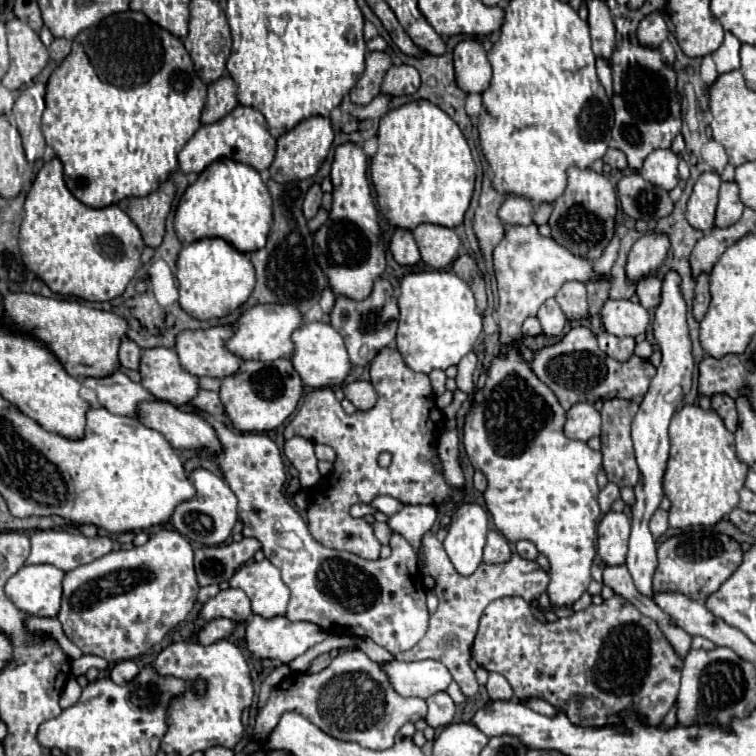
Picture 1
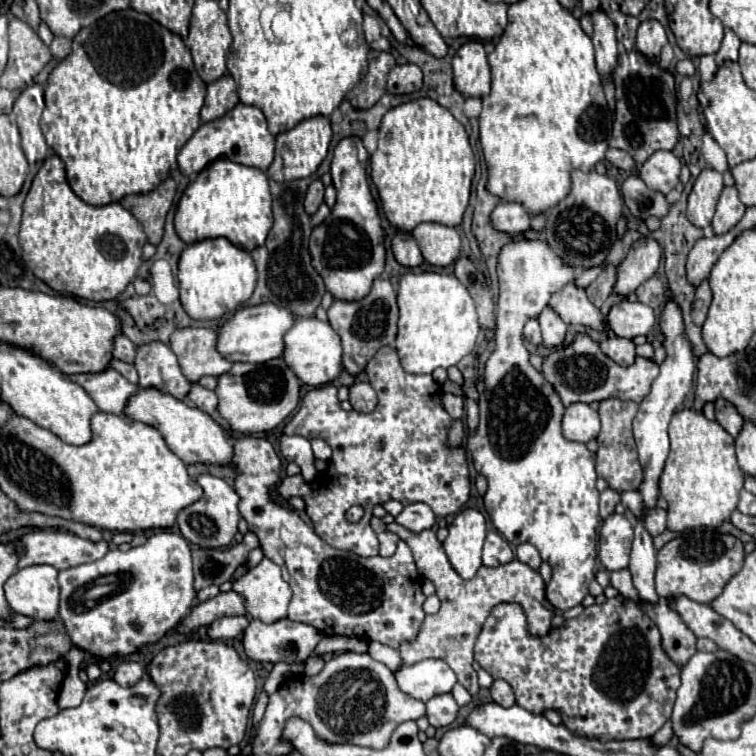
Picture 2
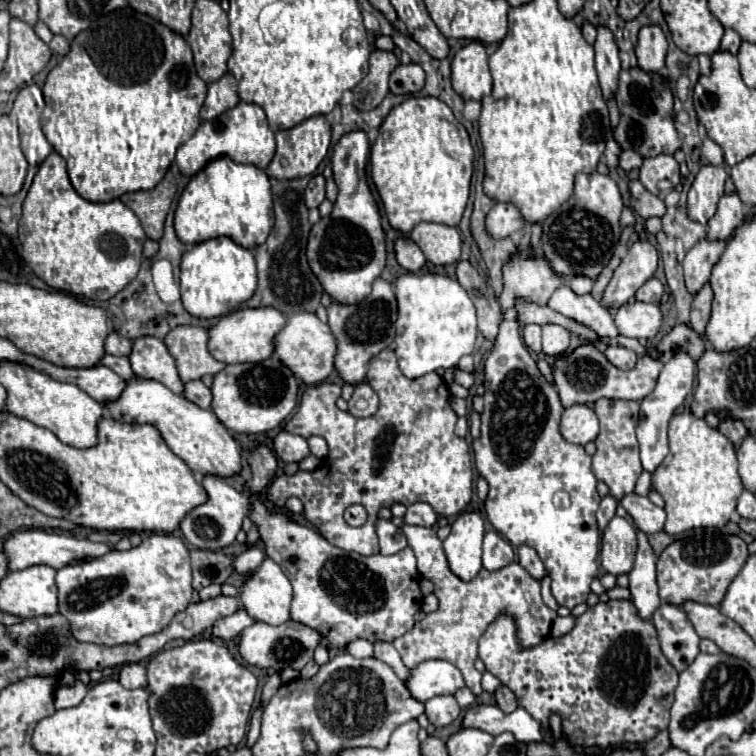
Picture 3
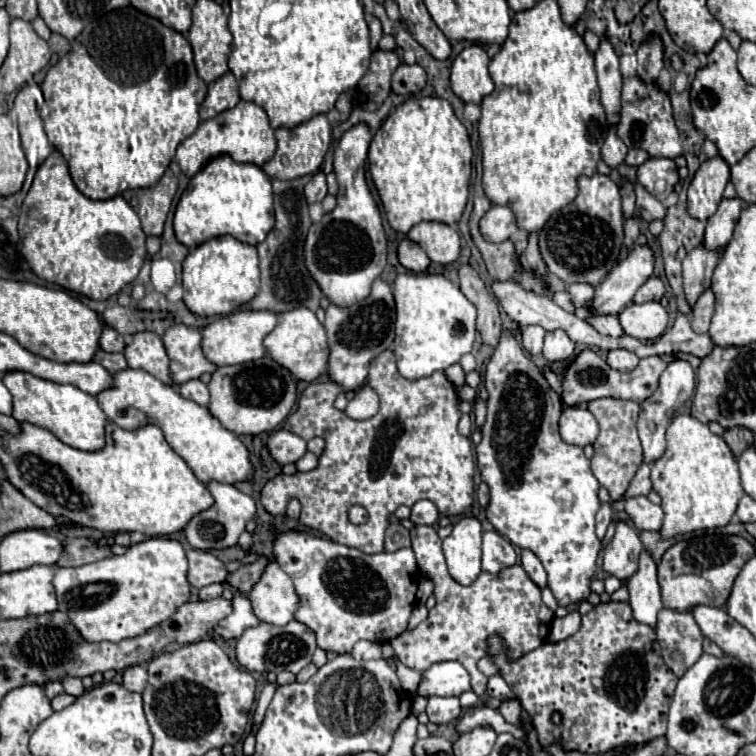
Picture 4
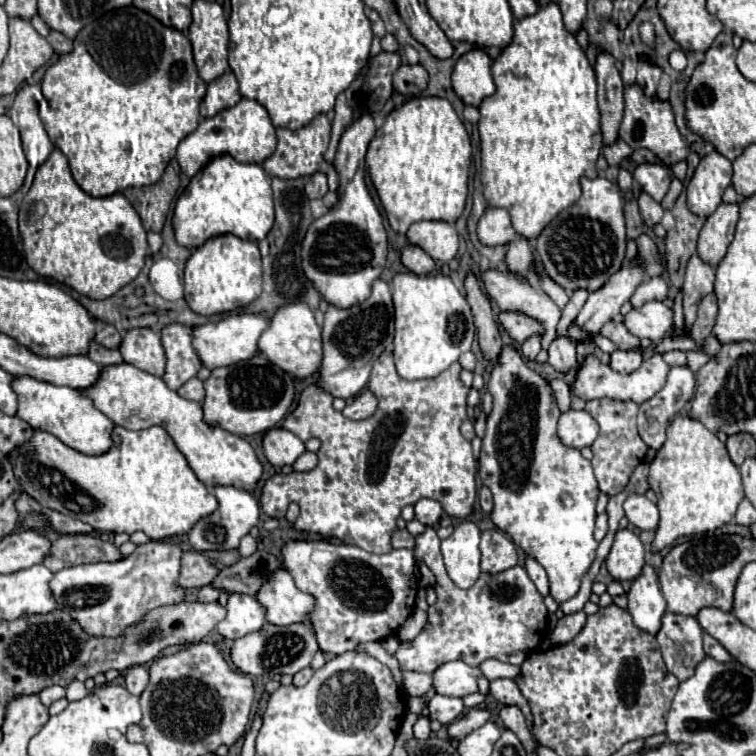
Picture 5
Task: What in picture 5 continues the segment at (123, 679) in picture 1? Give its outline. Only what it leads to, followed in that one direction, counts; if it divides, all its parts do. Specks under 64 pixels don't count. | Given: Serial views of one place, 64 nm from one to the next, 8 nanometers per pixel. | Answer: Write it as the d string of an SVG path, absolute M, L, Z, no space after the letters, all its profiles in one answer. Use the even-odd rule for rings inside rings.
M132 666L126 672L126 688L134 696L140 696L144 692L146 684L148 684L148 668L146 666Z

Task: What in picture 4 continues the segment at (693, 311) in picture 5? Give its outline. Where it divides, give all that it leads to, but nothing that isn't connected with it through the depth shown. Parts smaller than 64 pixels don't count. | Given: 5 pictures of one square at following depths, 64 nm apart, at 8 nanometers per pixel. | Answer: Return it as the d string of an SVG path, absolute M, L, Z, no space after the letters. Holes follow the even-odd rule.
M698 246L696 250L692 250L684 262L684 294L686 294L686 302L690 304L690 308L694 306L694 302L698 300L698 296L710 288L712 284L712 272L718 264L718 256L720 252L712 252L706 250L704 246Z

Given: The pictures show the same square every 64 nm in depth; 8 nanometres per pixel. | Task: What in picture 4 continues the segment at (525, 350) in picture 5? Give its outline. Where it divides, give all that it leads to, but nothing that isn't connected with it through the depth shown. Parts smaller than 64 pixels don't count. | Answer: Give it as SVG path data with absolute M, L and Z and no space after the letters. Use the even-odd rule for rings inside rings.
M526 326L522 330L522 346L528 354L540 354L544 342L544 328L540 326Z

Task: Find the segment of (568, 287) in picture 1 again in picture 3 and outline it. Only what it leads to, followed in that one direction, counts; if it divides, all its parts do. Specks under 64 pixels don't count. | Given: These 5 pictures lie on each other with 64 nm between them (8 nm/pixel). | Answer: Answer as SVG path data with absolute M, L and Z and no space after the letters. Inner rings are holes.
M560 286L552 294L548 306L562 312L564 316L574 318L576 322L592 328L600 336L610 336L610 338L618 336L618 328L614 324L612 314L606 308L602 308L600 302L594 300L590 294L578 296L568 286Z

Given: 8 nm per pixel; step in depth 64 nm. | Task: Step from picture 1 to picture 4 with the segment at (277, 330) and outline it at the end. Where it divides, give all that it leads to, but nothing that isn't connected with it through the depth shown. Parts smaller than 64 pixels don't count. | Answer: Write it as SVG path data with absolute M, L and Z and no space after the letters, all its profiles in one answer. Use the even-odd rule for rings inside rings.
M240 310L228 316L222 316L214 320L212 324L206 324L200 334L202 334L202 352L214 366L230 366L230 364L244 364L250 360L258 360L266 356L266 348L262 344L264 336L276 326L278 316L274 312L252 312L252 310Z

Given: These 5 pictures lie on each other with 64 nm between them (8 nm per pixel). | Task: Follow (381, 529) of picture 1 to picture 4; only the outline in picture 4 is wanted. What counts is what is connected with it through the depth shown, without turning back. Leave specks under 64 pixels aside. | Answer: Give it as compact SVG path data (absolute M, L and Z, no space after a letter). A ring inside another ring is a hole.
M416 526L410 530L410 536L418 568L434 582L436 606L428 612L428 618L418 624L418 628L406 630L390 642L394 654L404 666L418 672L428 670L434 662L456 660L470 672L474 692L483 696L488 679L482 677L476 662L488 654L488 638L504 638L506 656L514 662L546 642L554 612L542 602L540 588L528 578L520 564L514 564L498 574L482 572L470 586L462 586L448 574L442 540L432 526Z

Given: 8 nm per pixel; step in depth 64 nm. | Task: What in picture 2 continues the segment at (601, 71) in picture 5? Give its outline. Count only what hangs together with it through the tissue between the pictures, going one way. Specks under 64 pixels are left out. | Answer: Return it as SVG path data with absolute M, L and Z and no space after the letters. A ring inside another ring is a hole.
M604 12L592 14L594 22L594 50L596 50L596 68L600 76L612 76L618 66L618 42L614 34L614 24Z

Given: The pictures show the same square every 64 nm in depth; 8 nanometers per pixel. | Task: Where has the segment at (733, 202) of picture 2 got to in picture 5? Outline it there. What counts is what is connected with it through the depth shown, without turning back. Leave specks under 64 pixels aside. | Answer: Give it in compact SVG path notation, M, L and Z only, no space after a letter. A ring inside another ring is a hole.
M720 204L714 214L710 214L700 230L698 238L698 256L710 266L718 266L724 258L738 222L738 206L736 204Z

